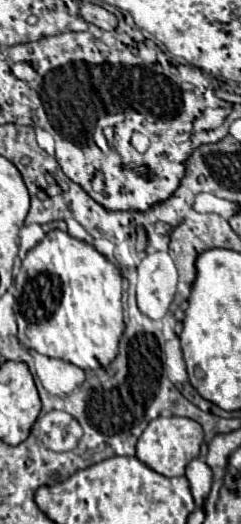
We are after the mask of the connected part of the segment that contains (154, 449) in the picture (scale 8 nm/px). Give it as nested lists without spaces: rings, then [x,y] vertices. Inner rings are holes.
[[[158,416],[156,420],[150,420],[142,436],[138,438],[136,444],[136,456],[142,460],[146,466],[156,470],[162,476],[182,476],[184,468],[190,460],[198,458],[200,446],[204,440],[202,426],[192,420],[192,418],[182,418],[182,416]]]

